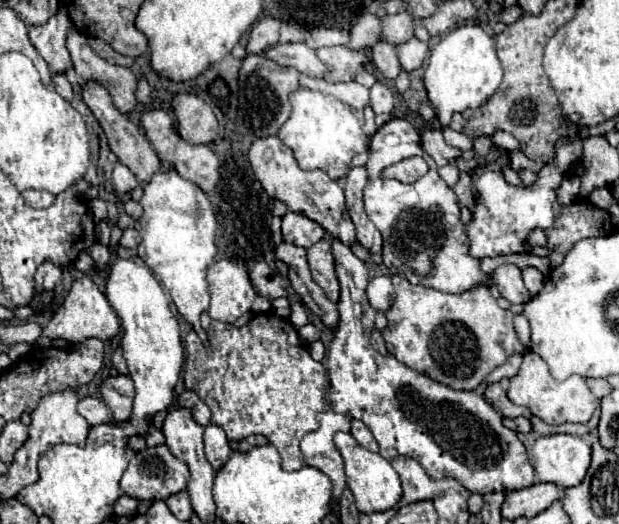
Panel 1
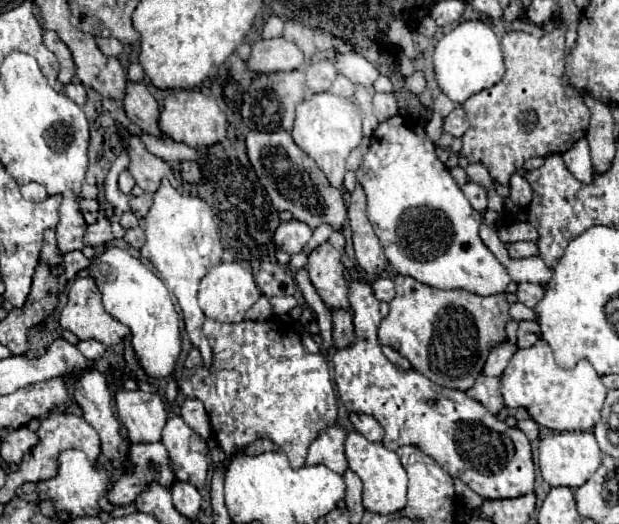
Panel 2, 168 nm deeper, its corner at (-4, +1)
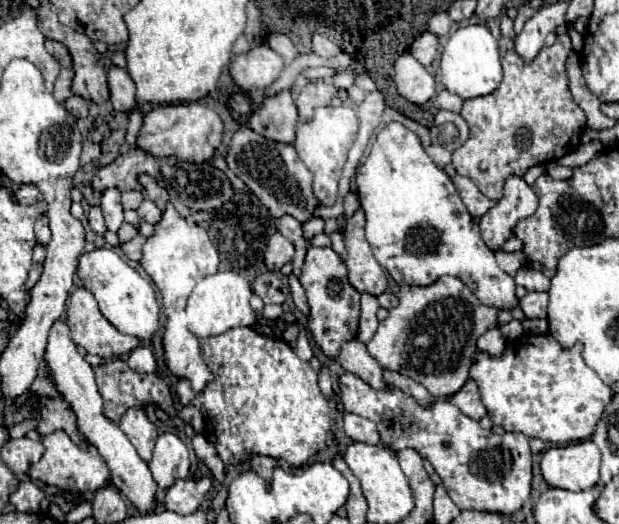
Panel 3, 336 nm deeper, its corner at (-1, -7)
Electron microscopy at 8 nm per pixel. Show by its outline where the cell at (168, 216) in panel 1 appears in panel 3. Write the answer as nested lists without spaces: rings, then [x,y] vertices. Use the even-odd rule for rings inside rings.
[[[168,201],[166,209],[162,211],[162,219],[154,225],[152,237],[146,239],[144,255],[142,255],[140,263],[129,260],[120,246],[113,248],[127,261],[130,267],[140,273],[142,277],[147,277],[152,283],[156,291],[156,297],[158,297],[158,305],[160,305],[161,325],[164,323],[162,311],[162,305],[164,305],[166,333],[164,333],[162,343],[164,343],[164,357],[166,357],[166,363],[168,363],[170,371],[176,377],[188,379],[192,383],[194,391],[202,391],[206,387],[206,383],[212,379],[212,373],[202,359],[198,337],[186,325],[186,311],[184,309],[186,309],[186,301],[188,301],[194,285],[200,279],[204,279],[208,275],[214,275],[218,271],[218,263],[220,263],[218,251],[212,245],[206,229],[200,223],[194,223],[194,225],[188,223],[188,219],[178,215],[174,205]]]

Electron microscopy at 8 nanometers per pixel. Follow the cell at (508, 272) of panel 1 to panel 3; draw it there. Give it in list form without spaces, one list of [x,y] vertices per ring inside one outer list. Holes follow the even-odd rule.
[[[526,293],[520,299],[520,307],[528,319],[534,317],[546,317],[548,307],[548,293]]]

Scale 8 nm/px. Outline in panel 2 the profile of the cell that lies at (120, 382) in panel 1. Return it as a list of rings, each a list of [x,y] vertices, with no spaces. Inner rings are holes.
[[[119,389],[115,395],[119,421],[127,429],[131,443],[161,441],[161,429],[167,421],[163,401],[155,393]]]

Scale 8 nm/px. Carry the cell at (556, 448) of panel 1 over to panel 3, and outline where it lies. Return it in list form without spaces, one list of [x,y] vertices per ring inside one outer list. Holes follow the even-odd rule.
[[[592,441],[550,447],[542,453],[540,471],[550,487],[568,491],[592,489],[600,475],[600,449]]]

